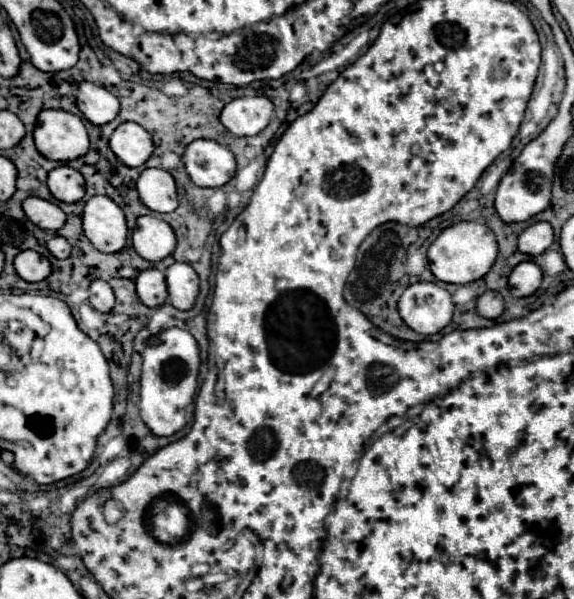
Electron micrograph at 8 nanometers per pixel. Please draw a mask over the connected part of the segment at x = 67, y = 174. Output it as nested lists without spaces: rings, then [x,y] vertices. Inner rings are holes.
[[[67,165],[55,167],[49,177],[47,177],[47,187],[51,191],[51,195],[57,201],[65,201],[65,203],[75,203],[79,199],[83,199],[85,195],[85,181],[83,175]]]

